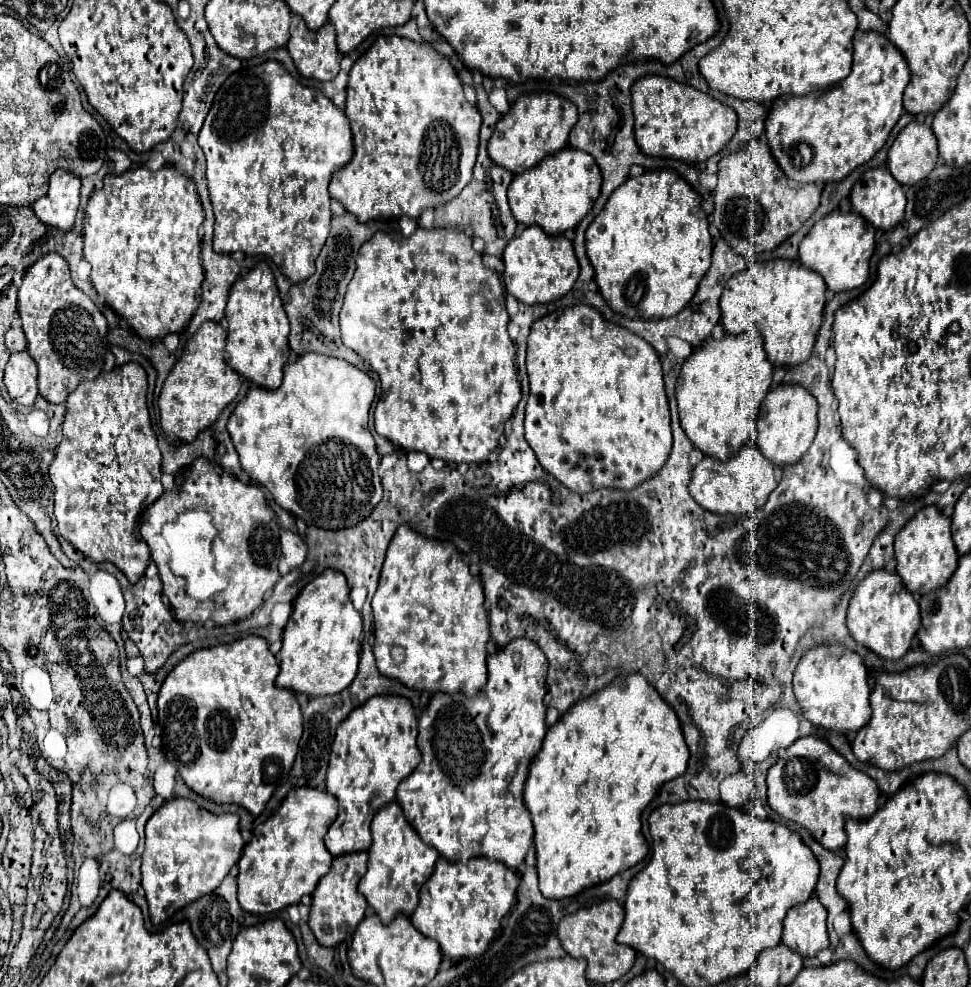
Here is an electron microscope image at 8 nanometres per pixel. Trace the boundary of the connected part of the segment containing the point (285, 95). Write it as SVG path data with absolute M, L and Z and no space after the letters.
M267 60L243 68L223 82L199 132L199 146L207 158L209 196L215 212L213 250L221 254L237 250L247 256L263 254L279 266L287 280L307 280L331 230L329 180L335 170L351 162L355 152L343 110L323 92L301 86L281 62Z

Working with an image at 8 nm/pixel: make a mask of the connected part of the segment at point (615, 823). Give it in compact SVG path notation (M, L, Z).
M641 674L617 678L565 712L559 722L547 730L543 746L529 766L523 788L523 802L535 828L541 894L549 900L577 896L585 888L603 884L641 862L649 852L641 834L641 812L661 784L687 770L687 762L689 748L673 708Z

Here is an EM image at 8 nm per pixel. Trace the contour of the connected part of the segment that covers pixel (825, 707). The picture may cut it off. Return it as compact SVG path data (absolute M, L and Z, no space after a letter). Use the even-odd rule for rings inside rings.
M821 644L803 654L793 672L793 694L803 716L819 728L831 732L857 732L871 718L867 668L859 654L841 644Z

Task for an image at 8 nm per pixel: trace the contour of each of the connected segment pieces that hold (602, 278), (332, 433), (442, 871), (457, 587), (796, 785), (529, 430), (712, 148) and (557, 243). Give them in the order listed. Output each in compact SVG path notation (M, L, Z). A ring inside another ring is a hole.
M653 170L627 178L587 228L587 256L595 268L595 282L605 302L627 318L671 318L693 298L711 266L713 240L701 210L701 196L673 170Z
M301 354L295 362L291 364L285 364L285 376L283 376L283 384L277 388L277 390L265 390L265 388L251 388L247 392L247 396L237 404L235 412L231 414L229 422L227 422L227 432L233 440L233 446L239 454L239 460L241 460L241 466L247 470L247 474L263 484L271 494L273 494L273 500L285 508L287 512L291 512L293 516L305 520L307 524L311 526L319 526L319 528L327 528L327 530L341 530L341 528L349 528L349 526L355 526L359 524L361 520L365 520L373 508L381 502L383 498L383 488L381 488L381 478L379 478L379 454L375 450L375 440L369 432L369 408L371 408L371 402L375 398L375 382L365 374L361 372L359 368L353 368L349 362L343 362L339 358L331 358L331 356L323 356L323 354Z
M439 858L435 872L421 888L411 922L423 936L439 944L443 956L451 960L473 960L487 952L501 928L501 920L515 902L517 886L519 874L497 860L471 858L467 862L449 862Z
M407 524L399 526L381 570L379 586L373 596L373 614L375 614L375 644L373 654L377 658L377 668L383 676L399 680L407 688L427 690L427 692L465 692L473 698L487 680L487 642L489 642L489 622L485 610L485 596L479 576L469 572L469 566L463 562L461 554L453 544L443 544L437 540L423 538ZM401 646L405 650L405 660L395 662L391 650Z
M821 738L795 740L779 752L779 760L767 774L767 804L785 820L807 828L825 848L841 850L847 842L845 820L863 820L879 808L879 788L865 774L855 770L839 752Z
M569 306L563 310L557 310L553 314L543 316L531 326L531 334L527 338L527 374L529 374L529 384L531 384L531 394L527 402L527 412L525 412L525 438L529 446L535 450L539 464L563 486L577 494L585 494L597 488L619 488L619 490L631 490L645 482L647 478L655 476L663 464L667 462L671 454L671 426L669 426L669 404L667 404L667 394L663 386L663 370L661 370L661 360L659 354L655 352L649 342L641 340L641 336L635 336L623 326L617 326L609 320L605 320L595 308L591 306Z
M643 76L633 88L635 140L641 152L657 158L673 158L681 162L705 162L725 144L737 130L737 114L719 100L665 76Z
M527 226L507 244L503 252L503 264L503 284L507 292L527 306L559 300L573 288L579 276L573 244L565 236L549 236L537 226Z

